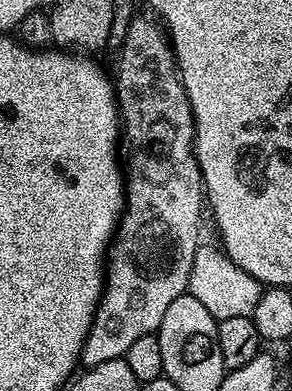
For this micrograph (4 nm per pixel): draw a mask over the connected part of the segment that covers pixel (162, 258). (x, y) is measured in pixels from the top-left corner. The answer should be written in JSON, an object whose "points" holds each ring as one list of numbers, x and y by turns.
{"points":[[134,17,119,49,118,55,121,56,117,59,115,90,119,112,119,155,123,160,125,176,125,205,117,221,117,230,113,232,113,241,109,244,101,300,97,302,97,312,81,350,79,363,85,369,124,357,139,337,157,332,171,301,188,292,191,261,195,261,195,253,202,242,203,184,193,145,197,131,193,128,191,101,187,101,187,93,181,84,168,31,156,18,148,18]]}

